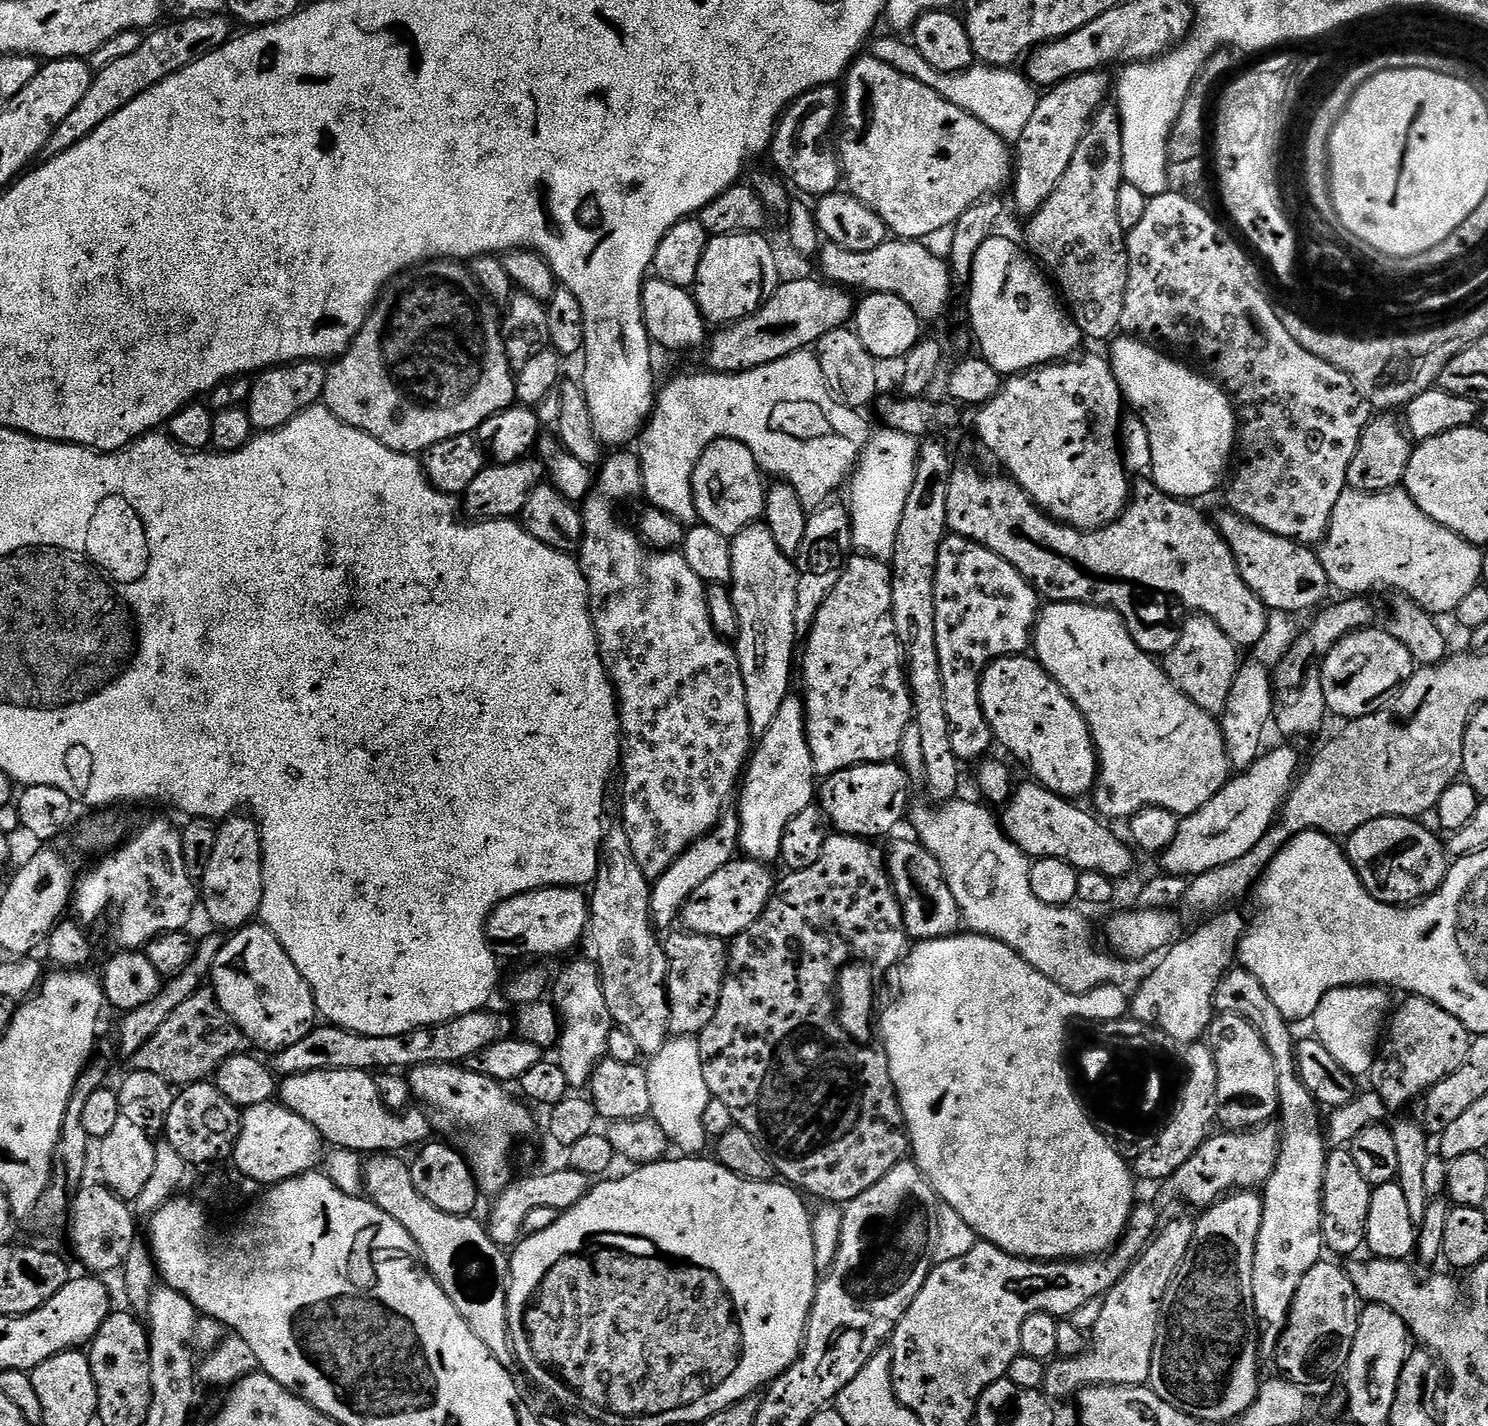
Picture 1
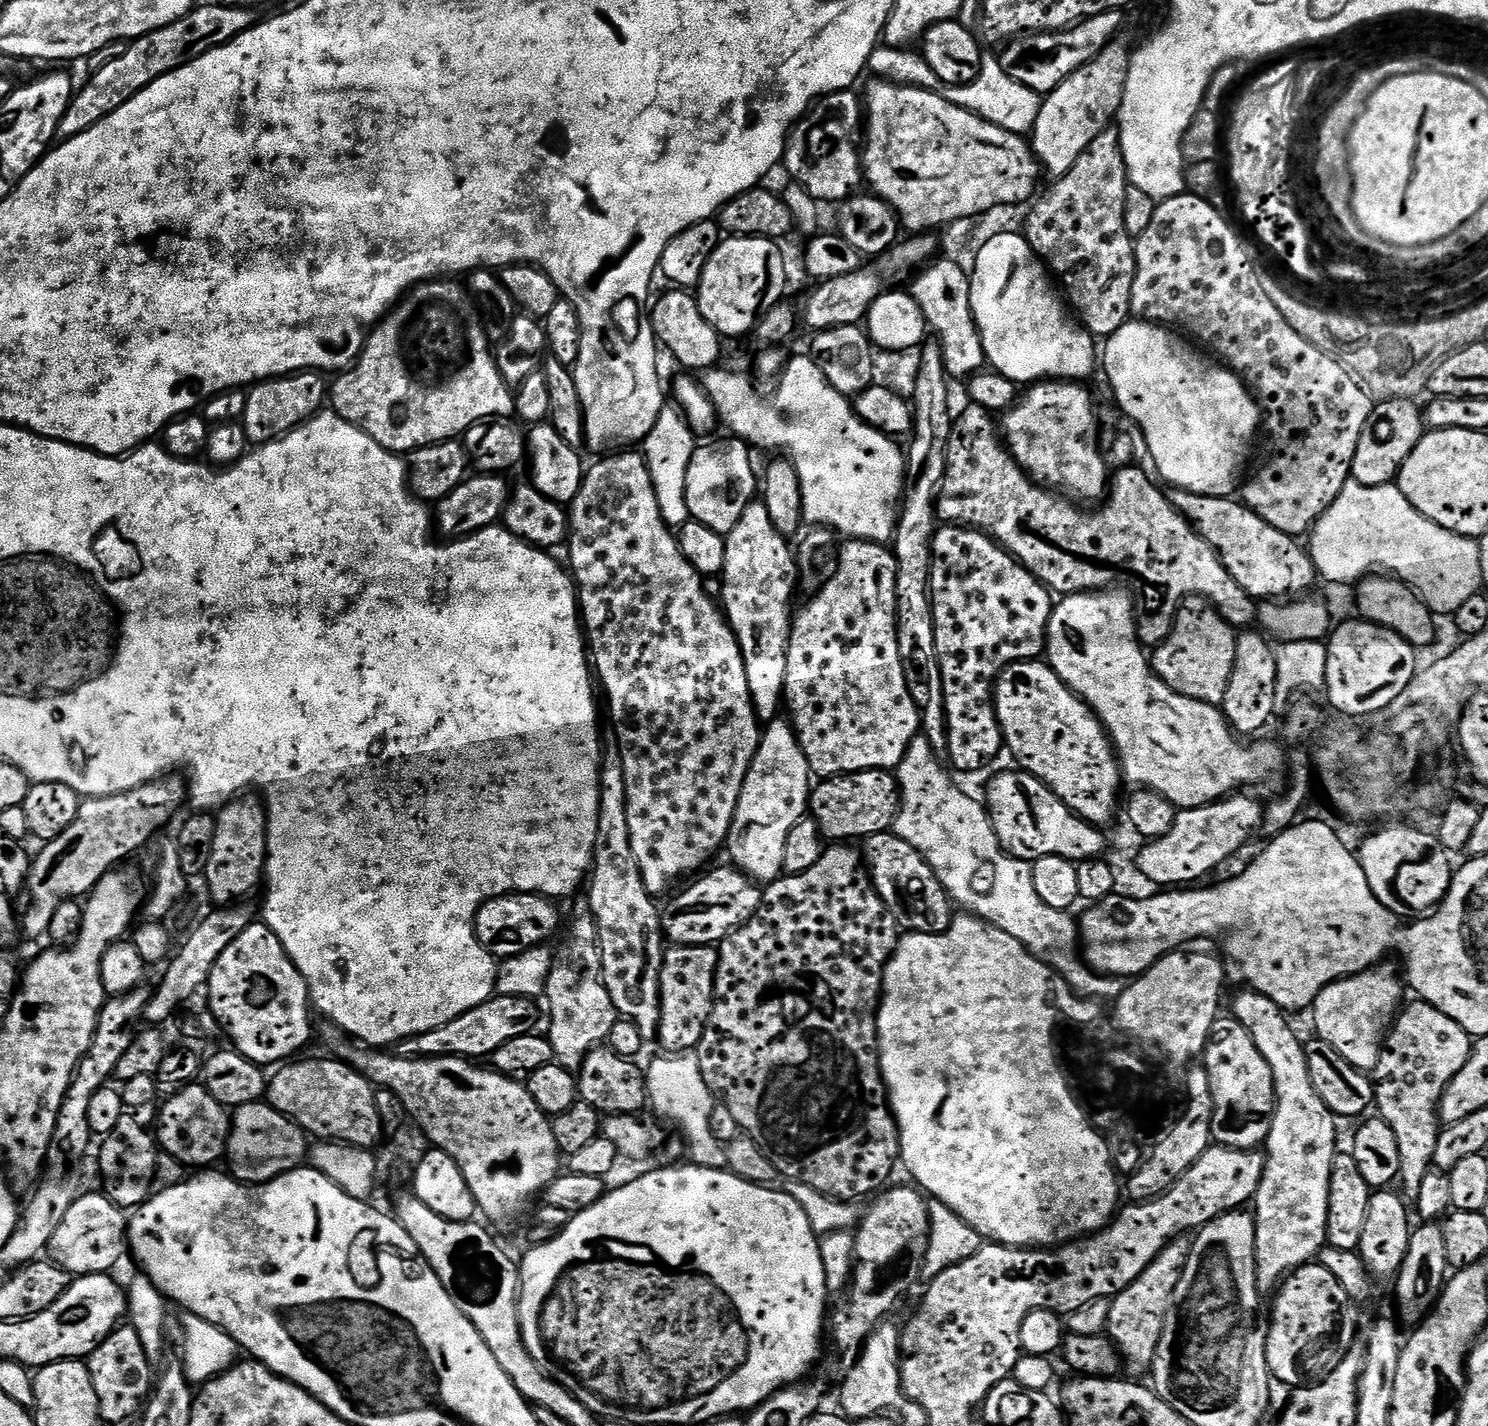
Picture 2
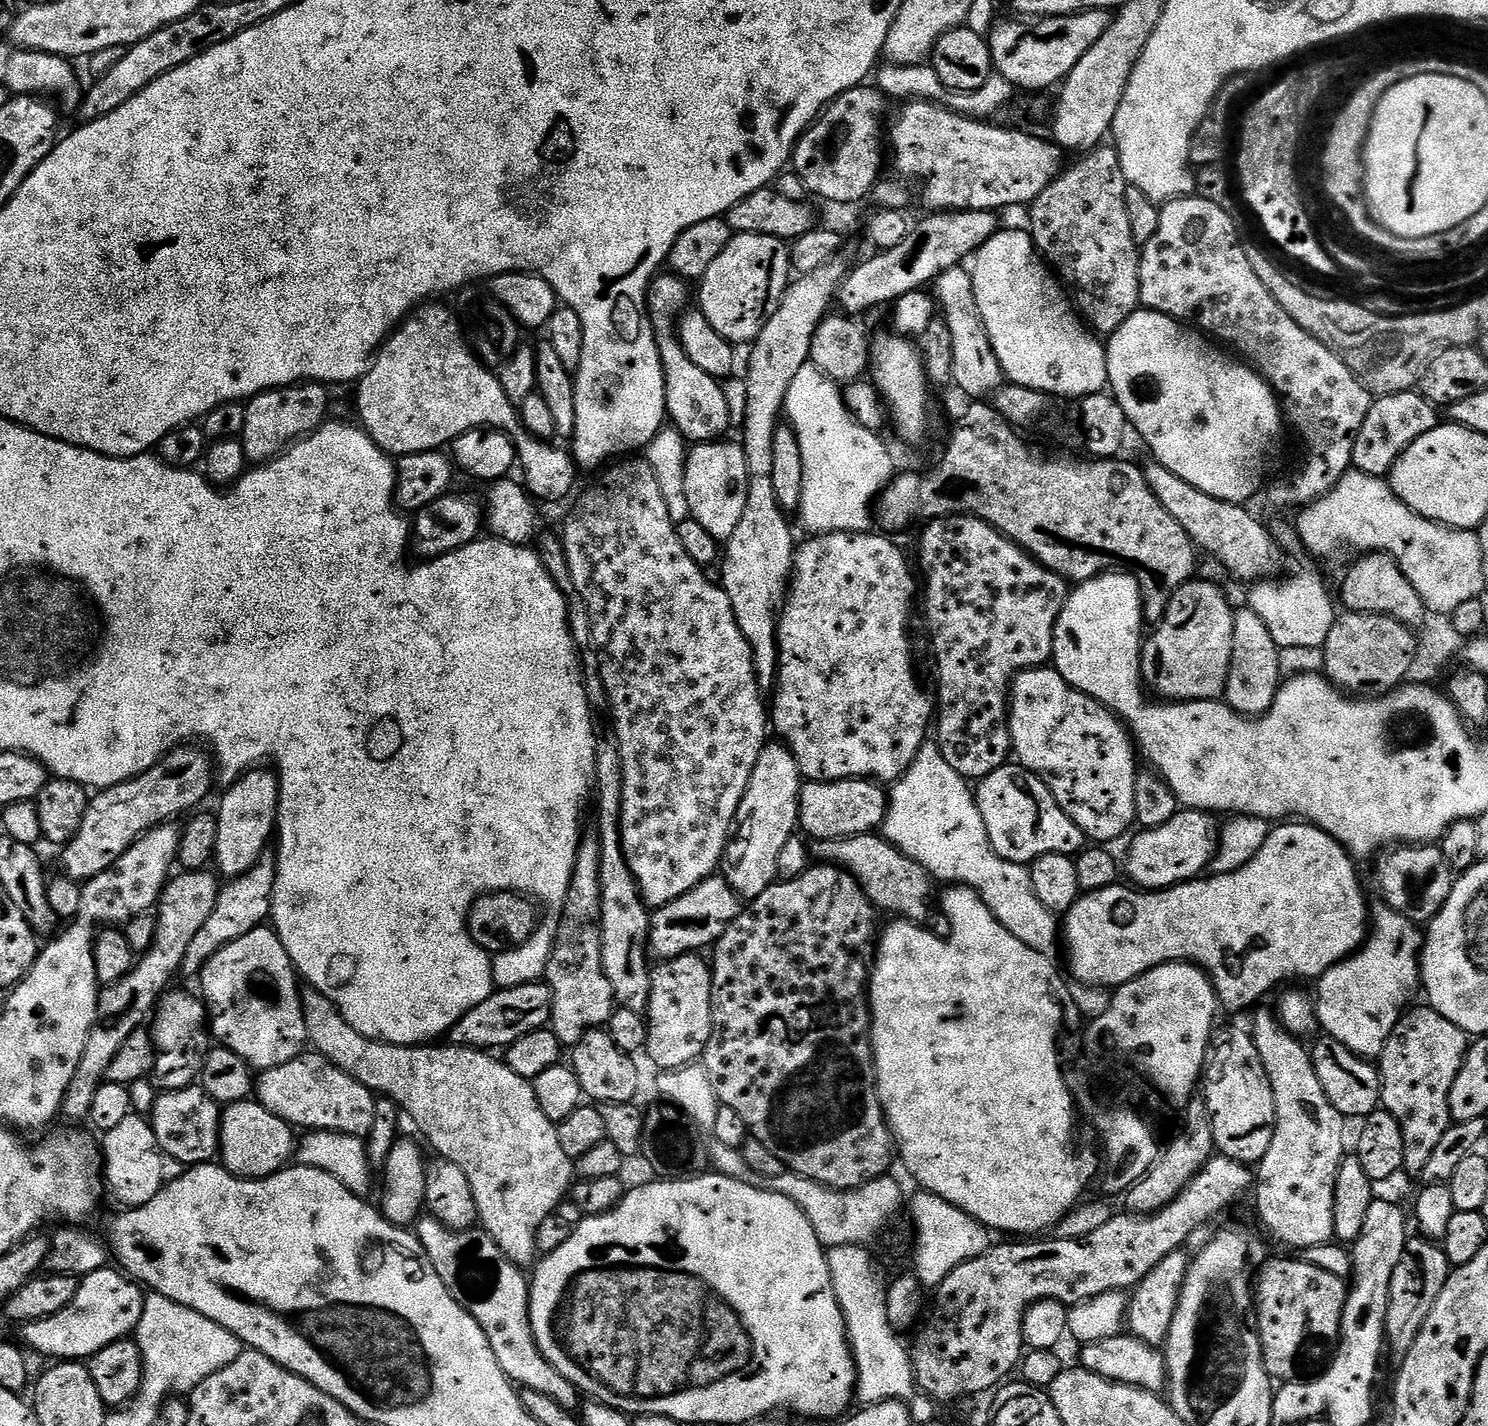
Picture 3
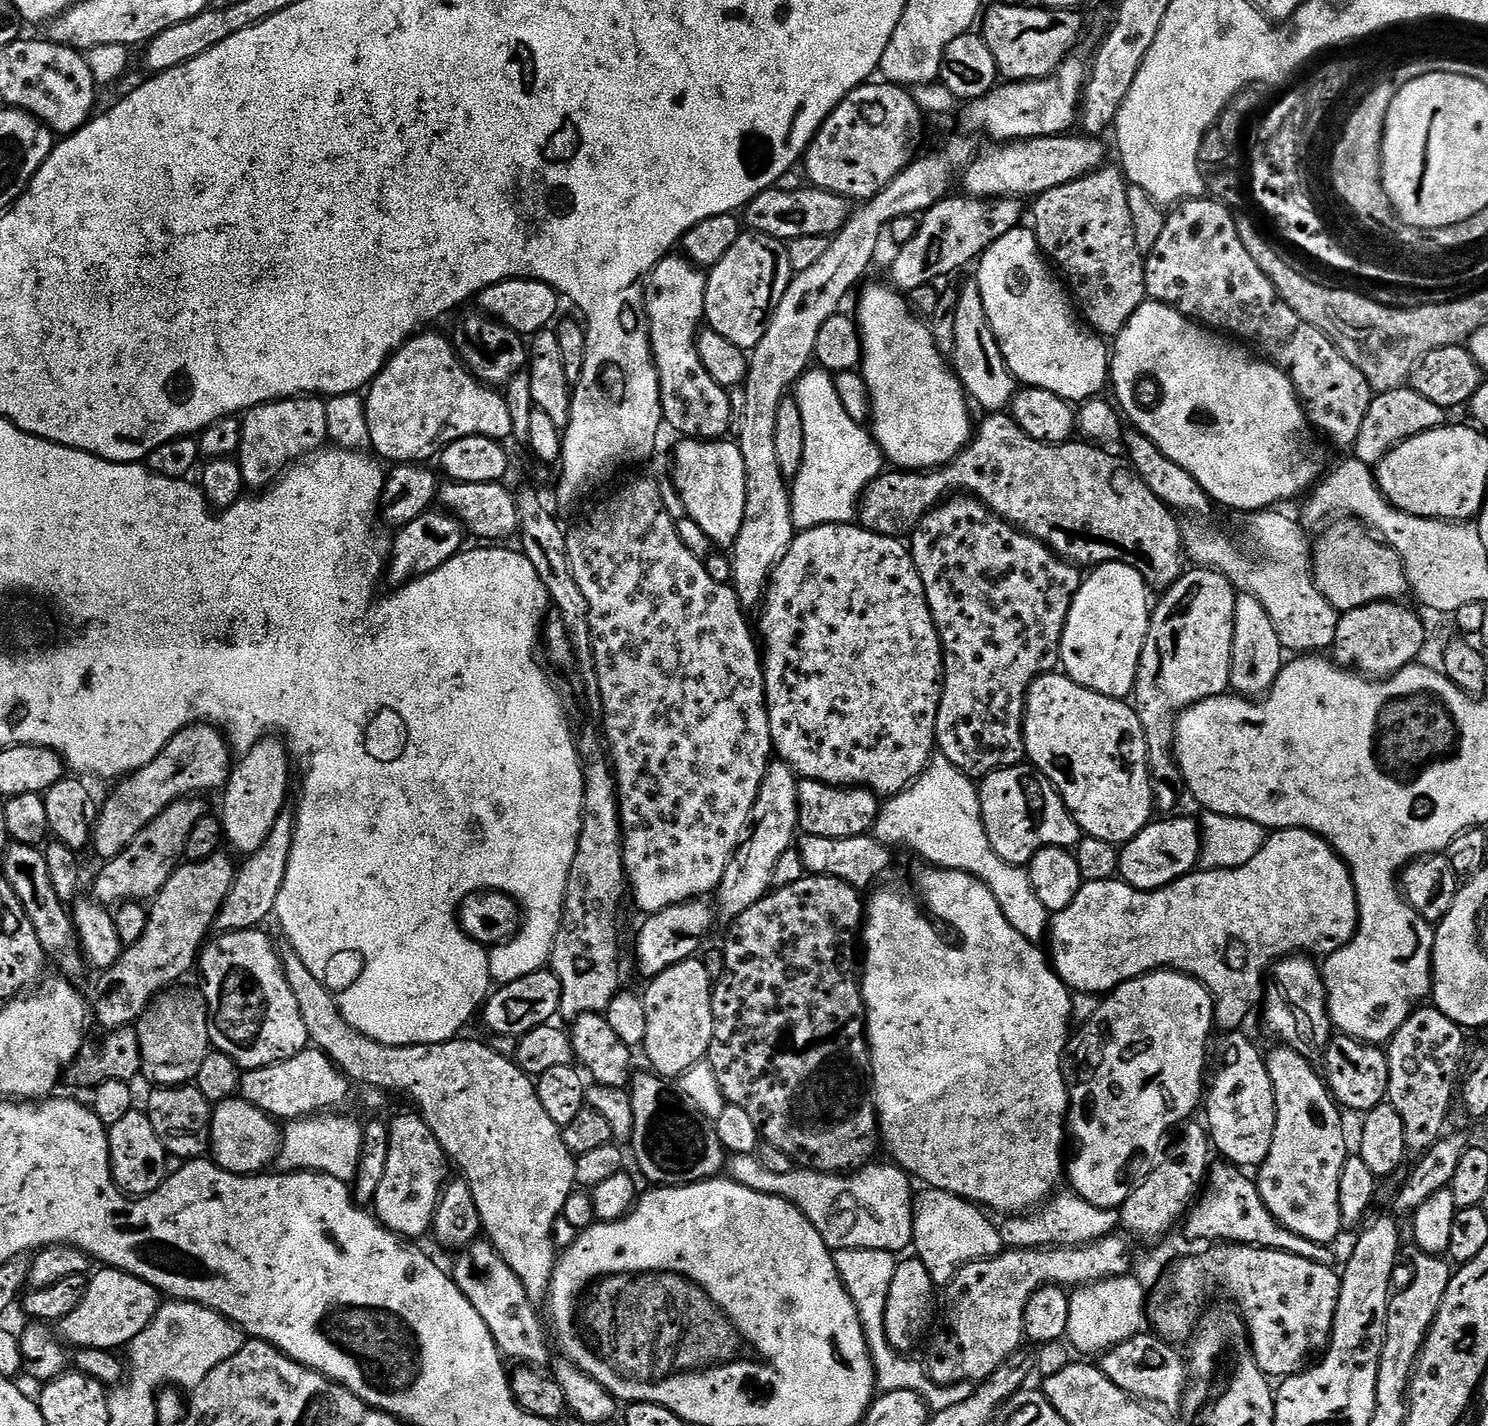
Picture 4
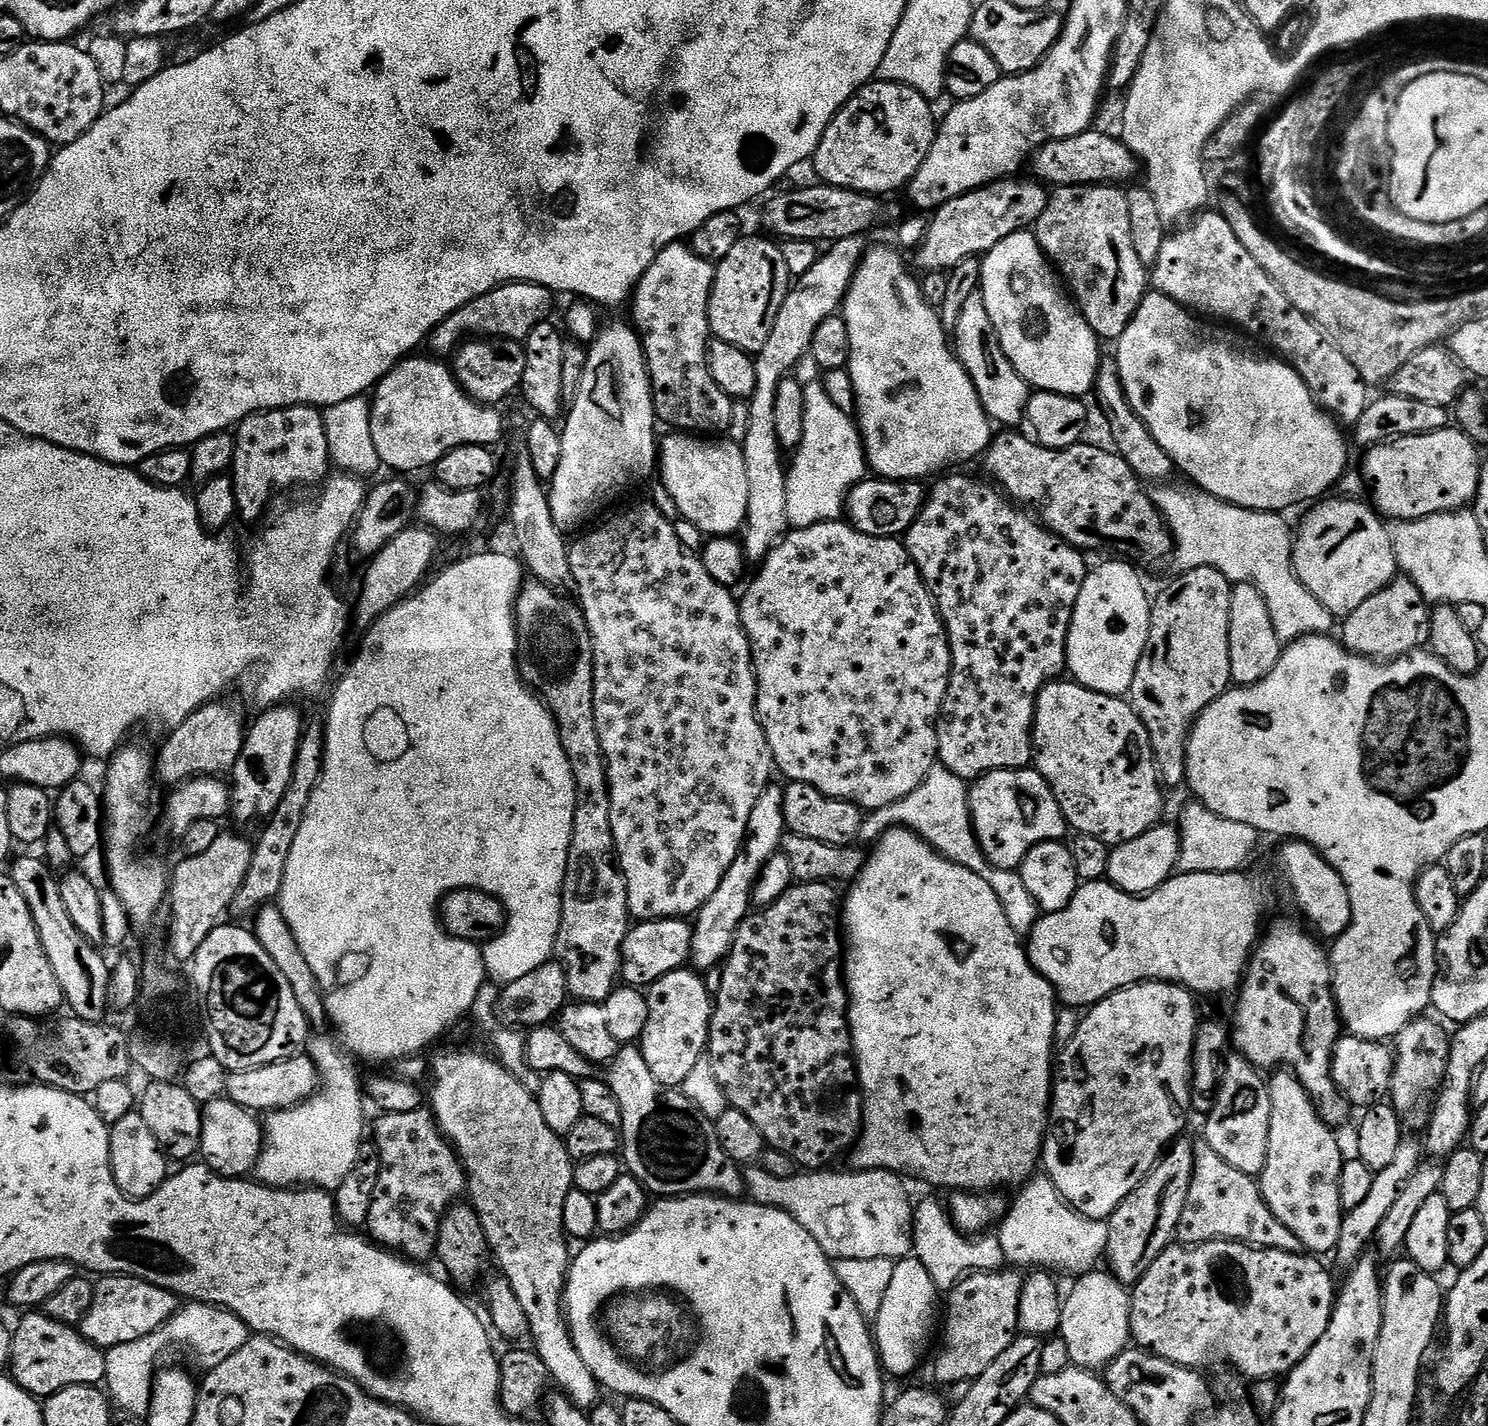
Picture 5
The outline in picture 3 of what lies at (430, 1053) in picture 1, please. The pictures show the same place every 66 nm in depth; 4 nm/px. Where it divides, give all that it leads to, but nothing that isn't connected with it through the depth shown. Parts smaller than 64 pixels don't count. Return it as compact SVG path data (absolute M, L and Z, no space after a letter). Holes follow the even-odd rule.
M537 982L526 986L501 988L493 991L486 1002L474 1006L461 1020L453 1026L450 1039L453 1045L461 1048L479 1048L481 1050L507 1049L522 1034L537 1032L551 1021L554 1007L554 993L548 989L547 983Z

